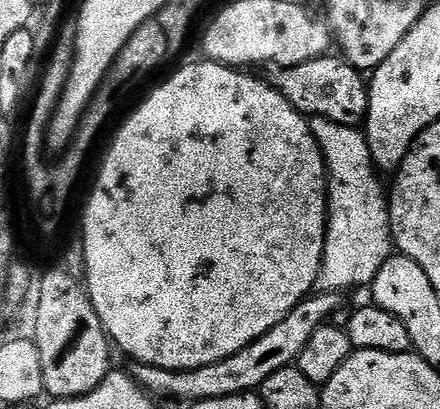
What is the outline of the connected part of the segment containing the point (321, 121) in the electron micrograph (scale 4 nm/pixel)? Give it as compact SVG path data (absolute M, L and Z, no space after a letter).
M324 116L310 120L310 129L326 159L326 241L316 285L318 292L345 293L345 288L373 285L380 266L392 254L388 196L382 192L366 145L365 131L348 124L337 124Z

